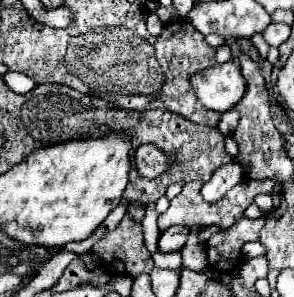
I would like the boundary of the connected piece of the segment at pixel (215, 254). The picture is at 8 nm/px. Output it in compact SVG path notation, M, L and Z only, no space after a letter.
M260 216L256 220L240 218L230 226L230 230L222 230L218 234L212 234L206 242L206 254L210 268L218 272L230 272L236 266L242 264L242 246L246 242L260 240L260 230L266 224L266 216Z

